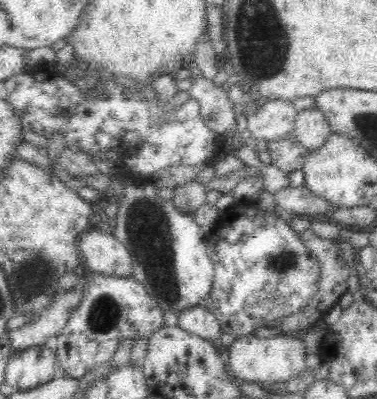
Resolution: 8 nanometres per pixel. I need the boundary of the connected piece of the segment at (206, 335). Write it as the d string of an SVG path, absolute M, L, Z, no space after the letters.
M203 305L183 309L180 312L178 326L190 333L199 335L205 340L219 342L220 322L208 308Z

